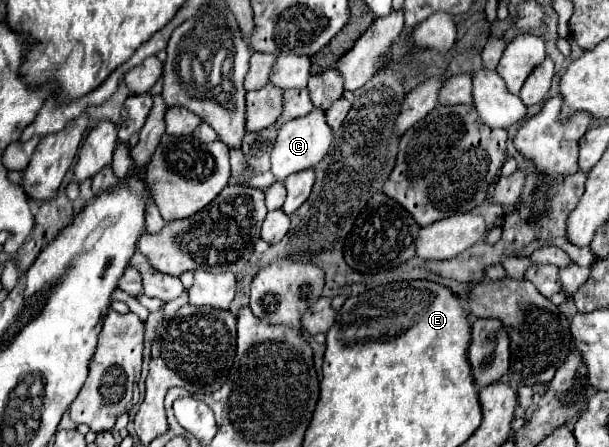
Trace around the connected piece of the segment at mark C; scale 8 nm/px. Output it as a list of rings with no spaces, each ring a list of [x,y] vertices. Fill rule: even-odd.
[[[313,108],[309,114],[285,122],[281,130],[277,132],[277,140],[271,152],[271,172],[277,178],[277,182],[285,182],[289,174],[295,174],[295,172],[301,172],[301,170],[307,170],[319,164],[321,158],[327,154],[331,140],[333,140],[333,130],[325,122],[323,110]]]

